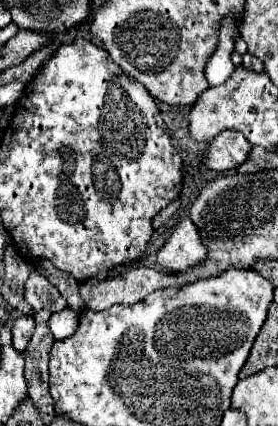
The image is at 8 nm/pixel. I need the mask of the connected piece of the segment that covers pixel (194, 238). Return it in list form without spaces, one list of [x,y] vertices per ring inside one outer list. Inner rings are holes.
[[[185,217],[165,245],[157,251],[157,263],[173,273],[185,271],[205,259],[205,247],[189,217]]]

